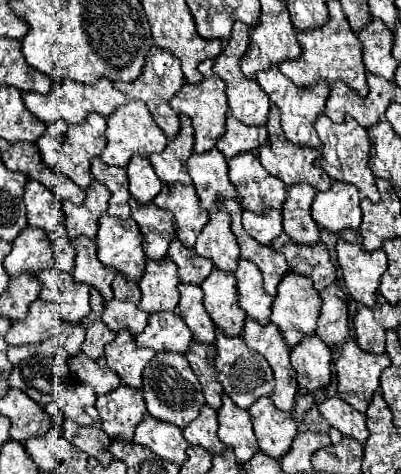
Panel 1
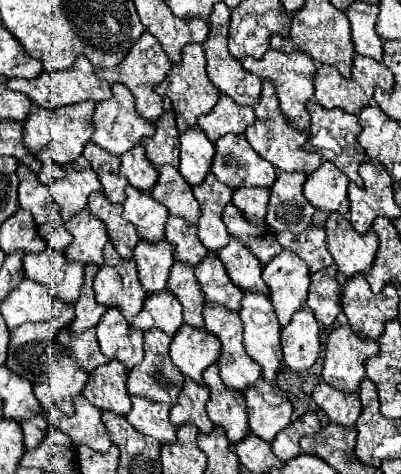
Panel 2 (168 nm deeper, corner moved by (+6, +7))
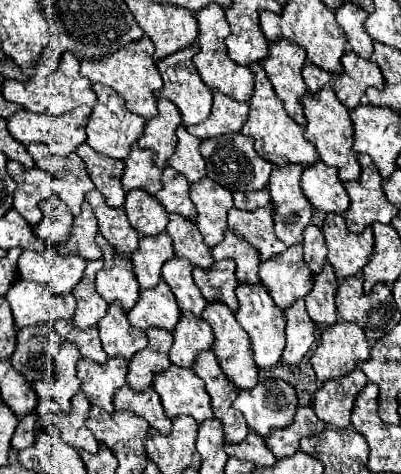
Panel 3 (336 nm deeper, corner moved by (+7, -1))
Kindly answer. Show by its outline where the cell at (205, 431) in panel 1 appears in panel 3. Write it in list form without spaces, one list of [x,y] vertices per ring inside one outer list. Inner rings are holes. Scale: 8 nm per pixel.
[[[171,366],[167,372],[155,376],[153,388],[161,396],[169,420],[187,414],[201,424],[213,418],[211,398],[205,392],[205,384],[191,368]]]

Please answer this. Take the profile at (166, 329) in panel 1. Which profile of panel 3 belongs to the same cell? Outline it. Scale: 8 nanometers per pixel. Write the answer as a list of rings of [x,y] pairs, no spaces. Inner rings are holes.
[[[161,280],[153,290],[141,290],[141,296],[127,318],[129,324],[137,330],[163,328],[167,332],[173,332],[181,318],[181,310],[171,288]]]

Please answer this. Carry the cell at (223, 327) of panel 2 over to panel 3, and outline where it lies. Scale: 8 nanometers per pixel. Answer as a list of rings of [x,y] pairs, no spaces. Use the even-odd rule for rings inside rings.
[[[213,302],[207,304],[203,310],[203,318],[205,322],[209,322],[209,326],[215,332],[215,344],[213,344],[213,354],[219,360],[221,370],[225,372],[227,380],[231,380],[231,384],[235,384],[239,390],[249,390],[255,388],[257,384],[257,366],[253,364],[251,358],[251,348],[249,348],[249,336],[247,332],[241,328],[241,324],[235,320],[235,314],[229,306],[221,304],[221,302]]]

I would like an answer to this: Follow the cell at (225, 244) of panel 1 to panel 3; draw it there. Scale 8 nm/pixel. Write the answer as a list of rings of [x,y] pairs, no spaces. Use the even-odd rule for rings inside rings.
[[[203,178],[191,184],[191,200],[197,208],[197,228],[203,234],[203,240],[209,248],[213,248],[219,240],[223,240],[223,232],[227,228],[227,212],[233,208],[231,190],[223,188],[209,178]]]

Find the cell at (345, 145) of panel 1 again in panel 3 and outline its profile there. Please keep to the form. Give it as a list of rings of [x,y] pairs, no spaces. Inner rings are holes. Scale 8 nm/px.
[[[325,86],[317,94],[317,98],[307,94],[305,100],[303,100],[303,112],[305,112],[305,118],[307,118],[305,136],[307,136],[309,142],[315,144],[321,160],[327,166],[333,166],[333,168],[339,170],[339,180],[341,182],[357,180],[357,176],[361,174],[361,166],[359,166],[359,162],[355,158],[355,152],[353,152],[353,140],[355,140],[353,122],[351,122],[351,116],[347,112],[347,108],[339,102],[335,92],[329,86]]]

